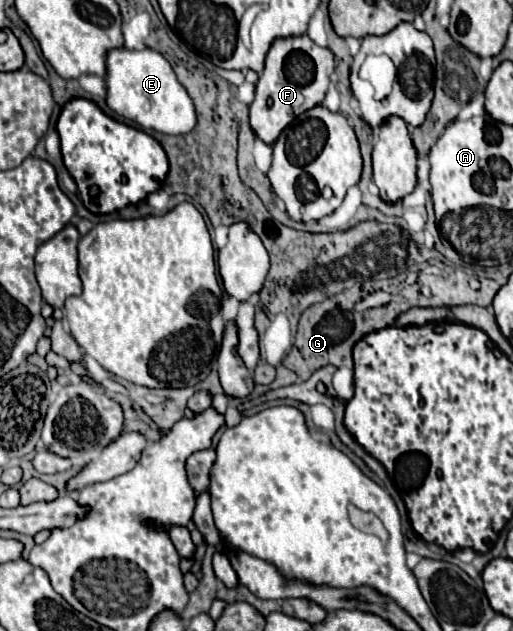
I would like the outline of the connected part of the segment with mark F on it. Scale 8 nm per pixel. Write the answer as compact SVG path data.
M307 34L277 38L265 58L265 70L257 80L255 100L249 106L249 122L259 140L273 146L283 128L301 116L305 110L319 106L329 88L329 74L335 70L335 58L331 50L321 48L309 40Z

